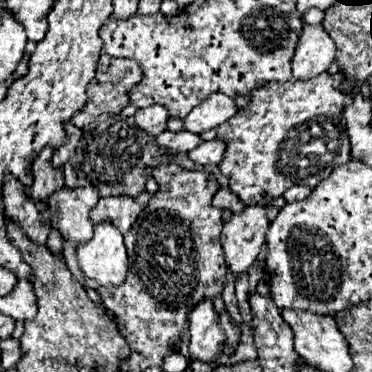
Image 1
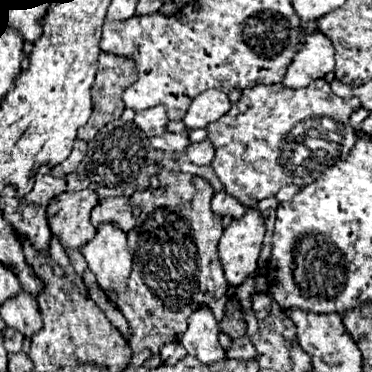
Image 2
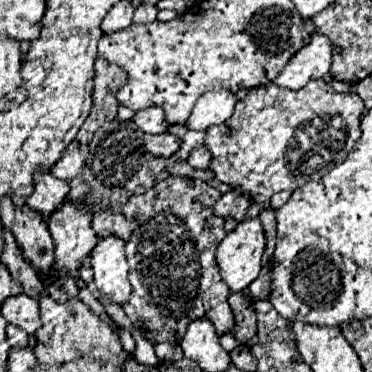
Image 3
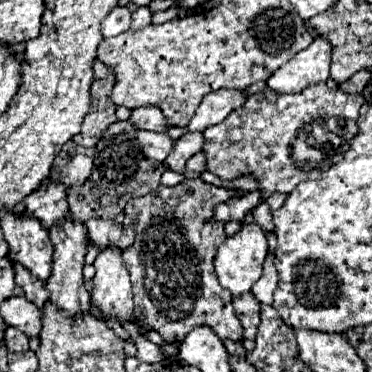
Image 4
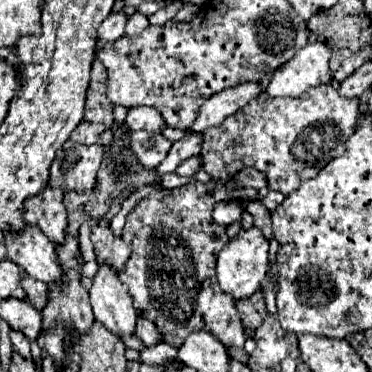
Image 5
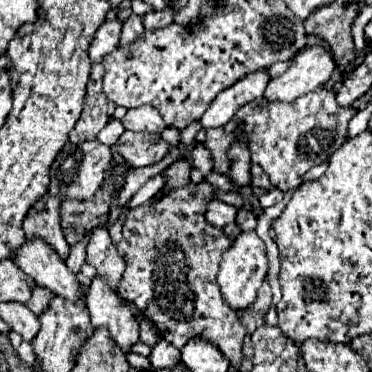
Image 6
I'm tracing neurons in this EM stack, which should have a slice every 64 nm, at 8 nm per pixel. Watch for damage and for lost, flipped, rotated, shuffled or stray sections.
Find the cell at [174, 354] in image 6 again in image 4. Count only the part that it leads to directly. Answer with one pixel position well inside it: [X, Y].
[149, 353]

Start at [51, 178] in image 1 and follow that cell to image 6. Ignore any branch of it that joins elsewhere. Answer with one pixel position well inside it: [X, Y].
[44, 221]

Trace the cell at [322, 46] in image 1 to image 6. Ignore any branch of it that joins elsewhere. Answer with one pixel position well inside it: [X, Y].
[312, 68]

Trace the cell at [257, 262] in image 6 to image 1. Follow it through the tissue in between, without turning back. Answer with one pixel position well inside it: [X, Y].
[244, 235]

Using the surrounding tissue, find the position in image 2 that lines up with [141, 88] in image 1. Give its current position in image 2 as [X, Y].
[142, 88]

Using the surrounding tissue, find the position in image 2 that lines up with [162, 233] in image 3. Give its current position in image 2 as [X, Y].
[162, 234]

